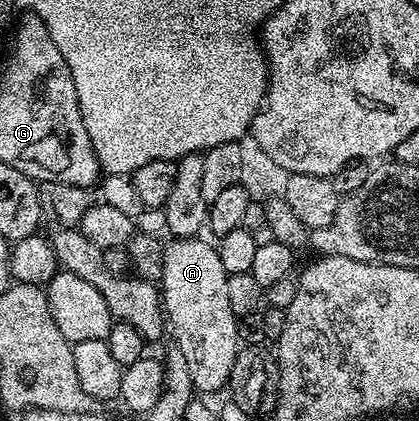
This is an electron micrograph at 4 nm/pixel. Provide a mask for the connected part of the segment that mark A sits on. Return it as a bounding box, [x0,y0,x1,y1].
[161,237,241,392]

